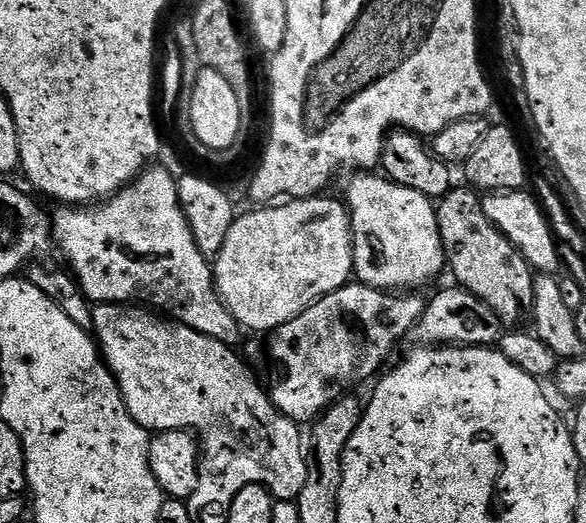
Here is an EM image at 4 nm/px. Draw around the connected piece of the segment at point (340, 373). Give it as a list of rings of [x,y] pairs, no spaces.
[[[350,283],[320,297],[307,311],[272,330],[267,392],[273,406],[305,427],[341,400],[361,365],[365,365],[367,376],[376,378],[393,348],[404,337],[408,338],[421,321],[427,301],[417,296],[421,295],[398,295],[370,285]]]

